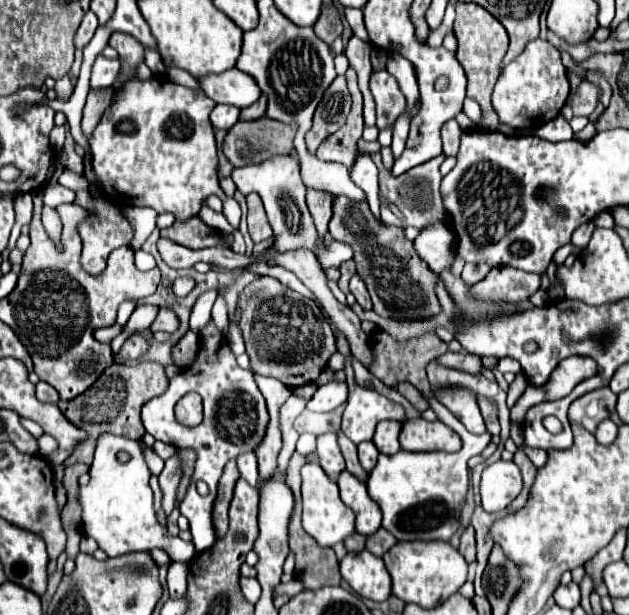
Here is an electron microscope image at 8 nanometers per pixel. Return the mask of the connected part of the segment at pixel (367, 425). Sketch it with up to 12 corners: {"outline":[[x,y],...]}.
{"outline":[[335,330],[345,356],[349,398],[341,432],[361,444],[381,420],[405,420],[405,408],[355,382],[349,342]]}

